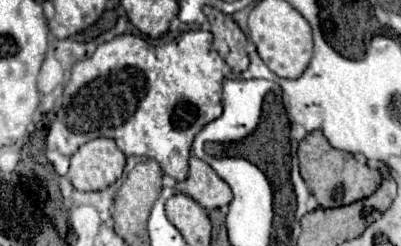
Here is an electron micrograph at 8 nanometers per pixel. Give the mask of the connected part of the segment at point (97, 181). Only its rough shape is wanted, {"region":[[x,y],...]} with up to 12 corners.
{"region":[[110,138],[82,144],[66,178],[80,192],[104,190],[124,170]]}

